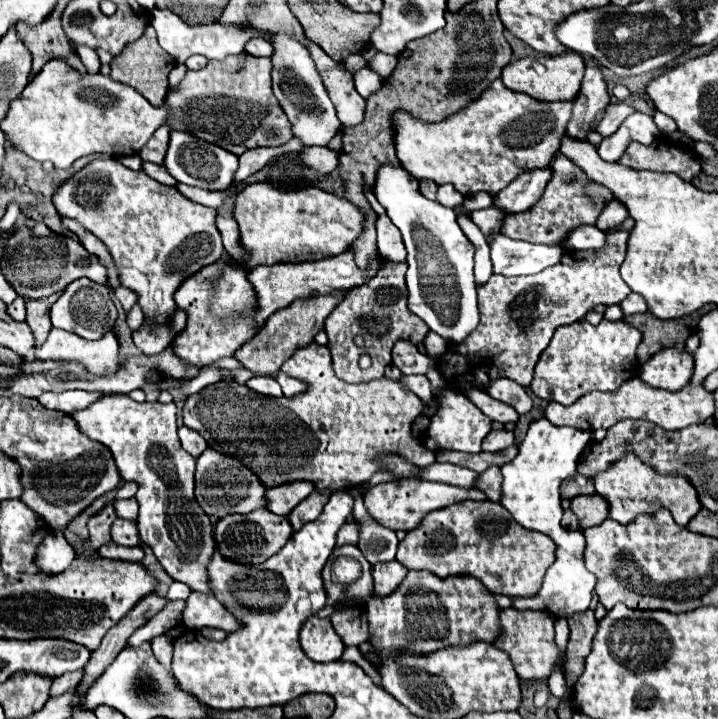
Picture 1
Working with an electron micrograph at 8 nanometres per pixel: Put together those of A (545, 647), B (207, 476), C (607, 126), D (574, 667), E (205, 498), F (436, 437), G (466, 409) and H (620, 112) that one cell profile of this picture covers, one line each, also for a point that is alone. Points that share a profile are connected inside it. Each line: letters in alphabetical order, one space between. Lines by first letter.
A
B E
C H
D
F G

